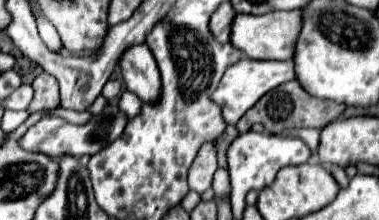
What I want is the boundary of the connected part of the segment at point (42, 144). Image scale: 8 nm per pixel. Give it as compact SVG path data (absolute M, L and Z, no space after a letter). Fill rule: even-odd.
M108 102L104 112L102 114L96 114L92 116L92 120L84 126L76 126L76 124L68 124L64 118L58 118L58 116L48 116L48 118L42 118L38 124L34 124L20 140L22 148L24 150L32 150L32 152L42 152L50 158L60 158L60 156L74 156L74 158L80 158L80 156L92 156L96 152L100 152L104 146L108 146L110 142L114 142L116 138L122 136L122 130L126 128L128 124L128 116L114 104L114 102Z

